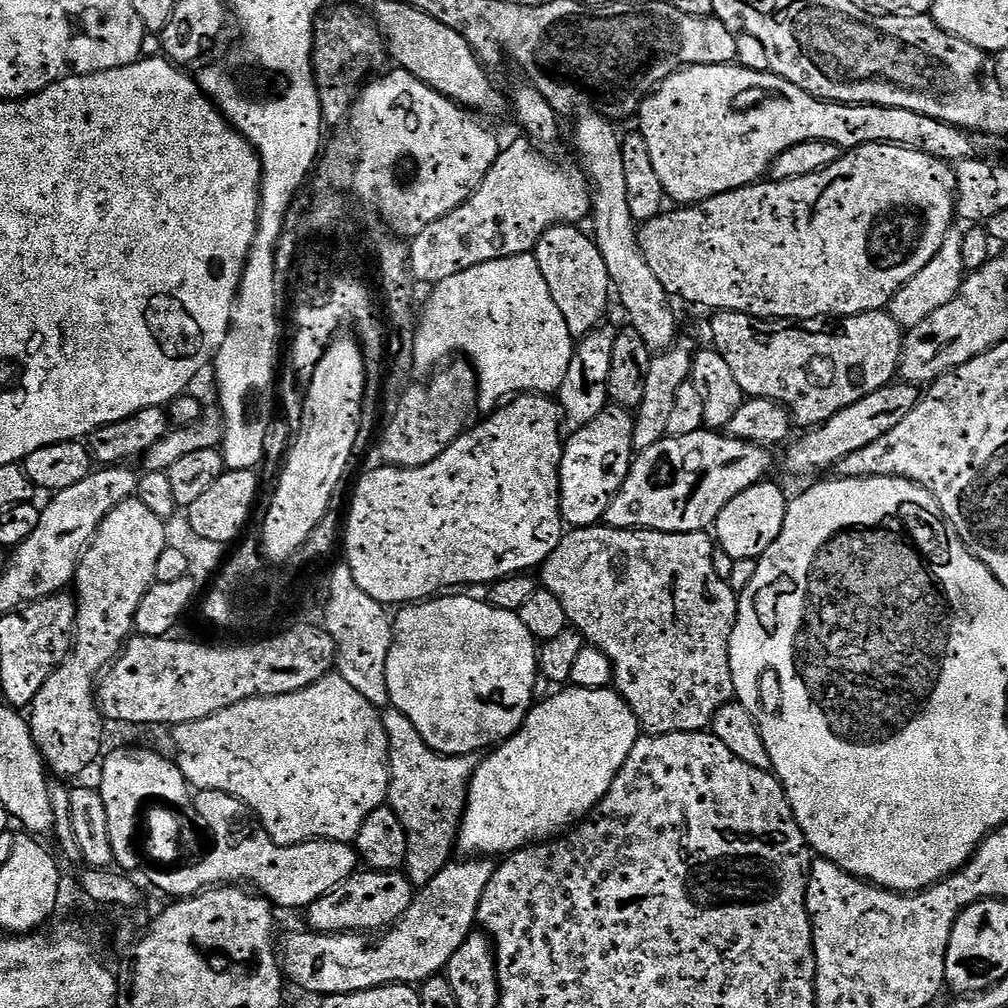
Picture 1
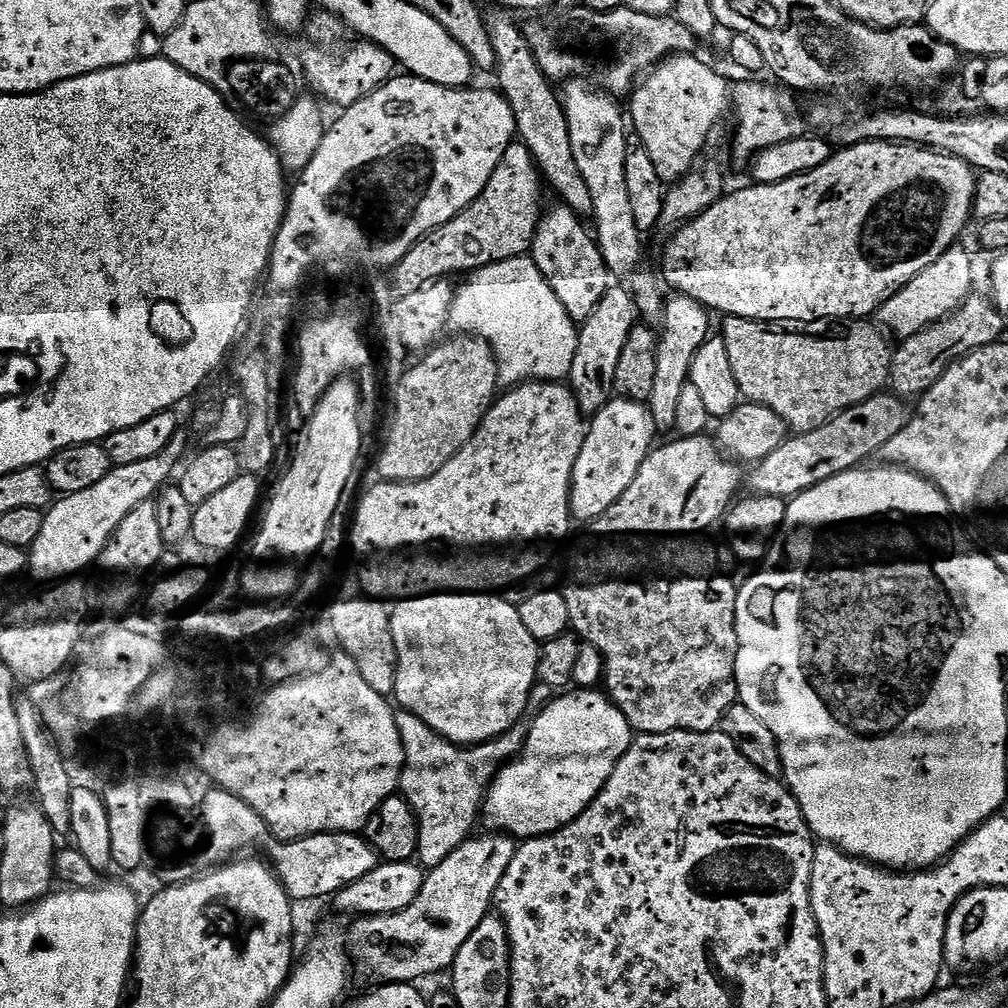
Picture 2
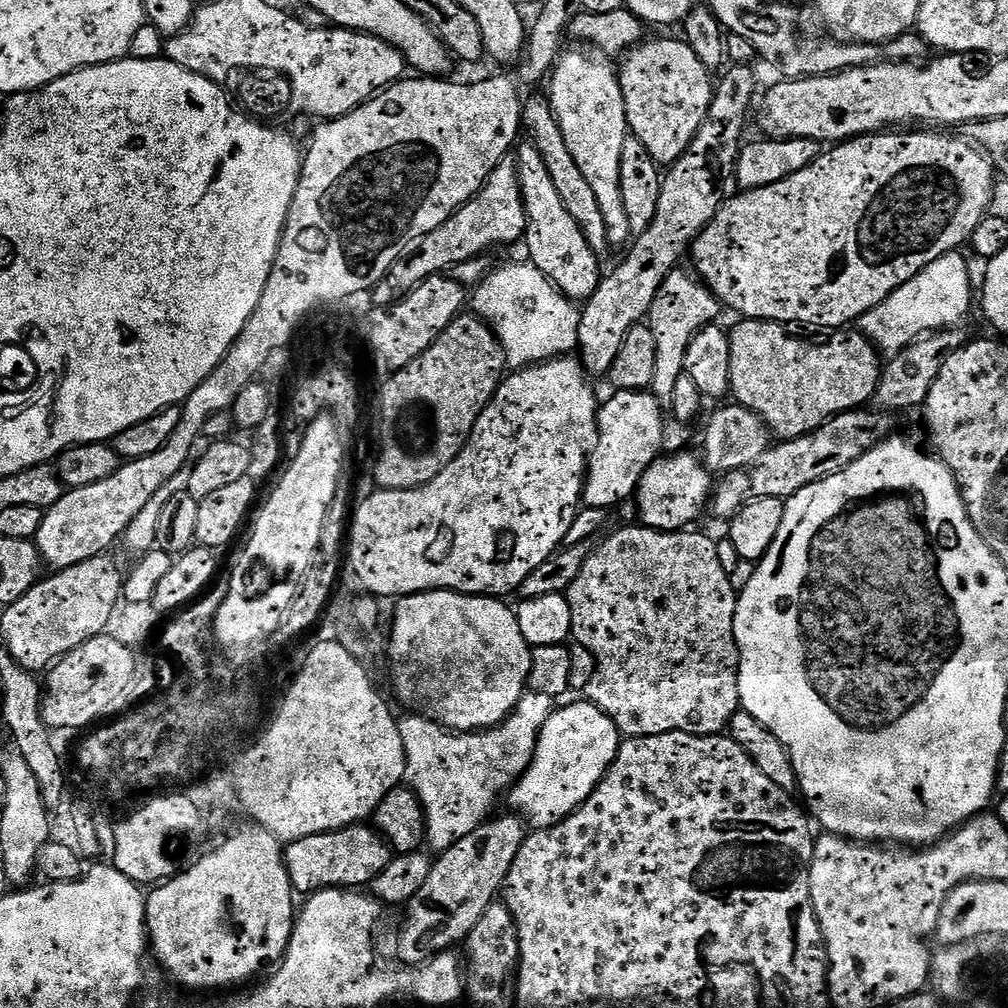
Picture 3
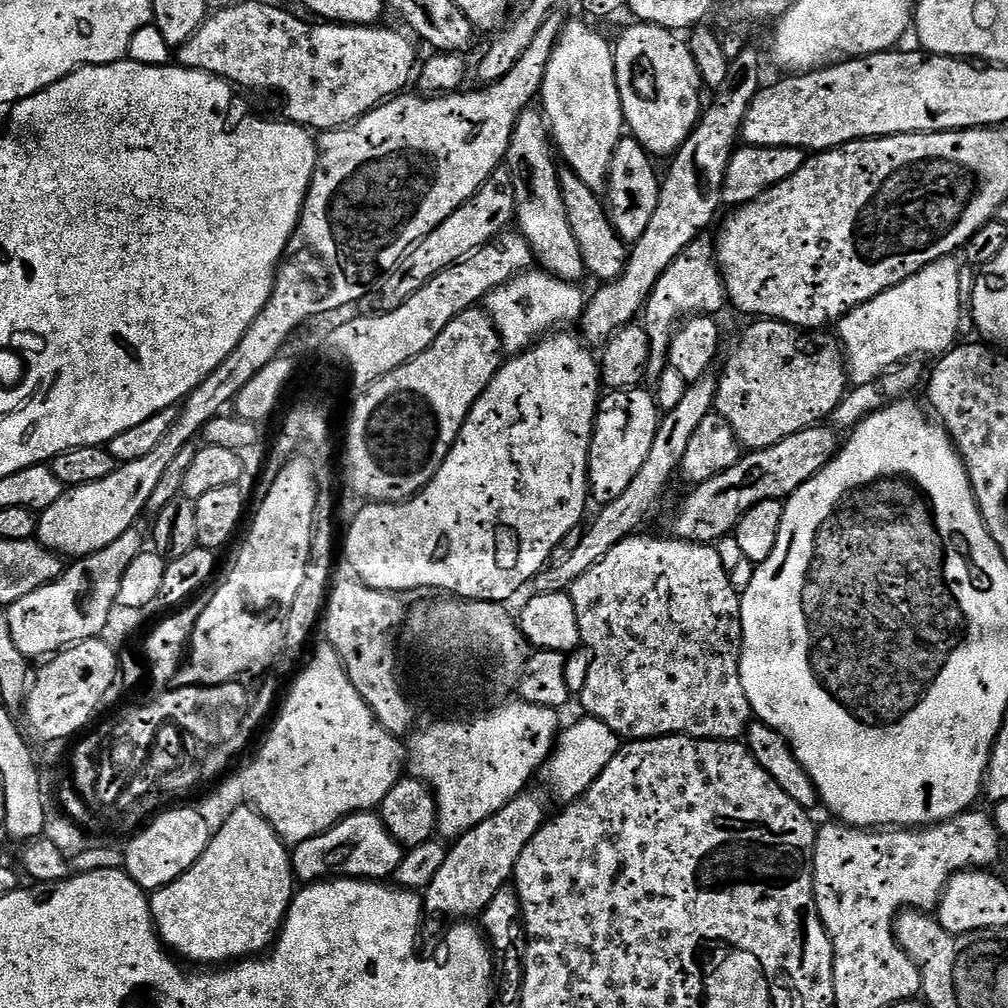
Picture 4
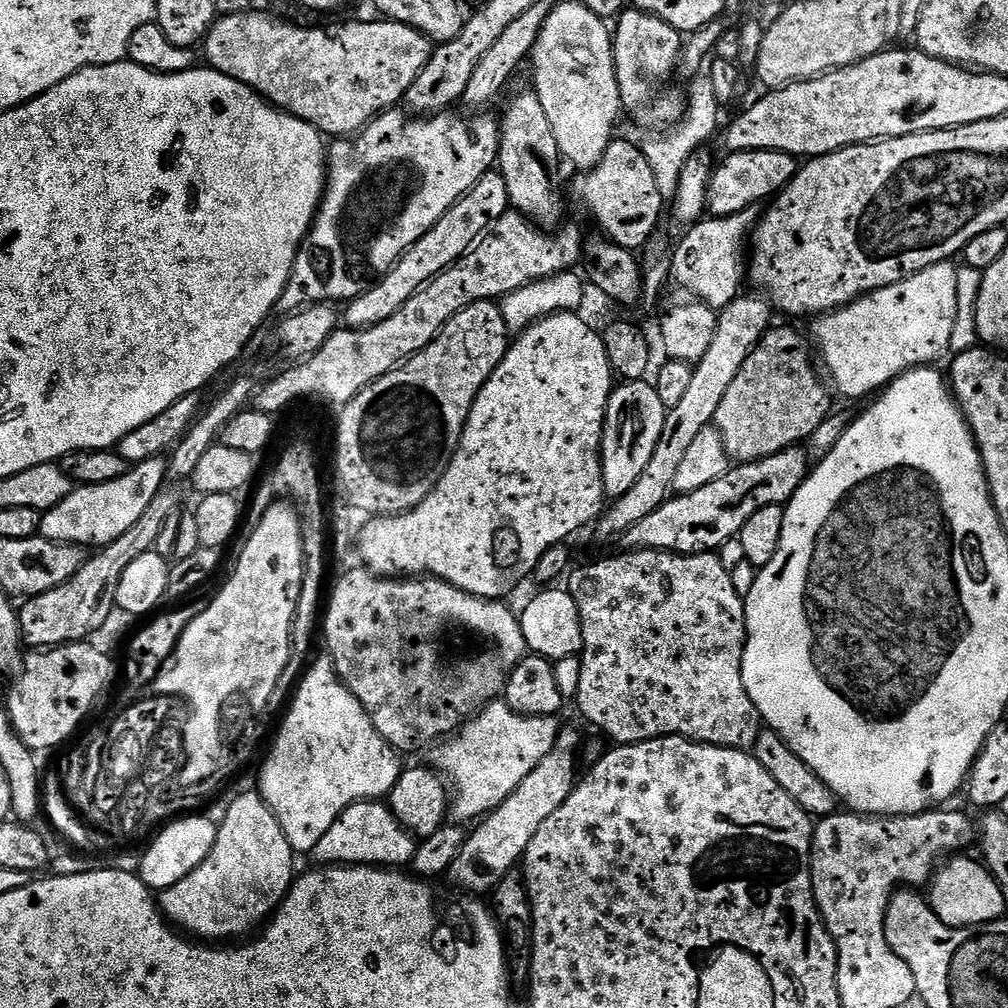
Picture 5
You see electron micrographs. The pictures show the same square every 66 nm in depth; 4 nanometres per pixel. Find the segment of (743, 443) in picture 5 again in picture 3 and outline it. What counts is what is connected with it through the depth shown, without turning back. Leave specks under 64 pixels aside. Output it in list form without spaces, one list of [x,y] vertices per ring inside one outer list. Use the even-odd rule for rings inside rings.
[[[777,320],[739,321],[730,328],[730,396],[746,410],[758,414],[769,433],[781,441],[807,436],[842,412],[860,410],[873,399],[880,385],[882,356],[859,330],[793,330]]]

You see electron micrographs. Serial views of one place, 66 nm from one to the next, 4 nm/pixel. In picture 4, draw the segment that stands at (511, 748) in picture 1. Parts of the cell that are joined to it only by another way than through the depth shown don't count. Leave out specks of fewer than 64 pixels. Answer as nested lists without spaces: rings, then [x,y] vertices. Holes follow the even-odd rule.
[[[585,715],[584,720],[576,720],[572,725],[565,727],[556,737],[556,747],[552,749],[548,757],[542,776],[548,779],[552,792],[561,801],[561,805],[567,806],[586,794],[586,790],[606,770],[610,758],[622,747],[621,737],[617,736],[606,722],[596,720],[590,715]]]

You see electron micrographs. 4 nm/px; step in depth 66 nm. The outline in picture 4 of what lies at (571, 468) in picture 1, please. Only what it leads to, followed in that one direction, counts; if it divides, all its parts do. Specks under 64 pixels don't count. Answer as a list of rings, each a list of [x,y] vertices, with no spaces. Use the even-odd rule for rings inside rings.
[[[643,387],[616,390],[605,395],[600,402],[600,411],[596,413],[596,431],[592,434],[592,445],[588,455],[588,490],[593,501],[603,506],[614,502],[614,498],[634,482],[634,474],[642,470],[642,462],[654,446],[662,413],[651,391],[644,392]]]

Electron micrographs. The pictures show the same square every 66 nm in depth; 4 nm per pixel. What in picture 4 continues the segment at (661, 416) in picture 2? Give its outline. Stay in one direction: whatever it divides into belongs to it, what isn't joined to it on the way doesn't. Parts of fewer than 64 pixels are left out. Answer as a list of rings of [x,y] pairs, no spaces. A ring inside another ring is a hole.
[[[701,238],[690,242],[690,246],[686,246],[686,250],[682,250],[682,254],[678,254],[678,258],[674,258],[674,262],[670,262],[670,266],[661,274],[647,302],[646,316],[652,320],[683,322],[694,316],[715,317],[716,312],[722,311],[724,307],[727,309],[729,304],[728,291],[724,289],[724,278],[720,274],[720,265],[716,263],[715,243],[711,239]]]

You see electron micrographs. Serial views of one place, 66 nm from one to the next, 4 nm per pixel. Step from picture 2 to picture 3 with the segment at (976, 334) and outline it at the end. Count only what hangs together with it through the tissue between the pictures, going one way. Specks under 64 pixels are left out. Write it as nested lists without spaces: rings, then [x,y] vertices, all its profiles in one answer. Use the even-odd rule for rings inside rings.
[[[945,330],[929,334],[901,352],[895,353],[892,360],[883,365],[880,374],[880,385],[876,388],[874,404],[877,409],[888,414],[896,414],[899,408],[916,408],[923,405],[924,399],[930,394],[930,386],[938,378],[938,370],[946,362],[949,352],[964,347],[966,337],[960,330]]]

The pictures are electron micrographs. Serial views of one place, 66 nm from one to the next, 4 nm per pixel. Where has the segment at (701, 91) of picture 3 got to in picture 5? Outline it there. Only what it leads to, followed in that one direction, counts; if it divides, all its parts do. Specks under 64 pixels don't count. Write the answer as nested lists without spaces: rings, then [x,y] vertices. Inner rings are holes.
[[[635,6],[621,12],[615,21],[612,57],[616,63],[620,103],[627,111],[628,108],[632,111],[632,116],[638,123],[673,126],[683,118],[685,93],[664,92],[668,83],[674,80],[676,59],[680,56],[681,47],[681,33],[671,28],[665,20],[642,12]]]

